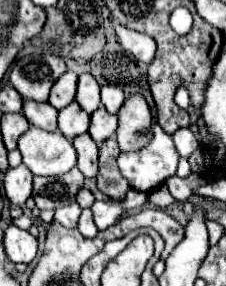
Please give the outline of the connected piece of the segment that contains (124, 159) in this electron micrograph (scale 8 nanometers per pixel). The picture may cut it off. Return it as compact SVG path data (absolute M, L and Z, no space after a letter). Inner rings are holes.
M154 122L152 142L144 150L128 154L122 152L118 156L118 168L132 188L150 192L176 174L178 160L180 156L176 152L172 136Z

